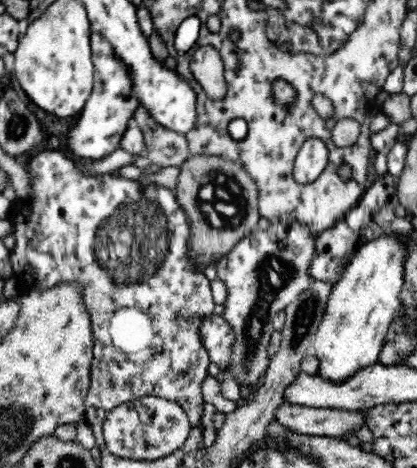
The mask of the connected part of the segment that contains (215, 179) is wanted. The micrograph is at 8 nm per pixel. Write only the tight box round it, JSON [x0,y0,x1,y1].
[175,155,261,273]

